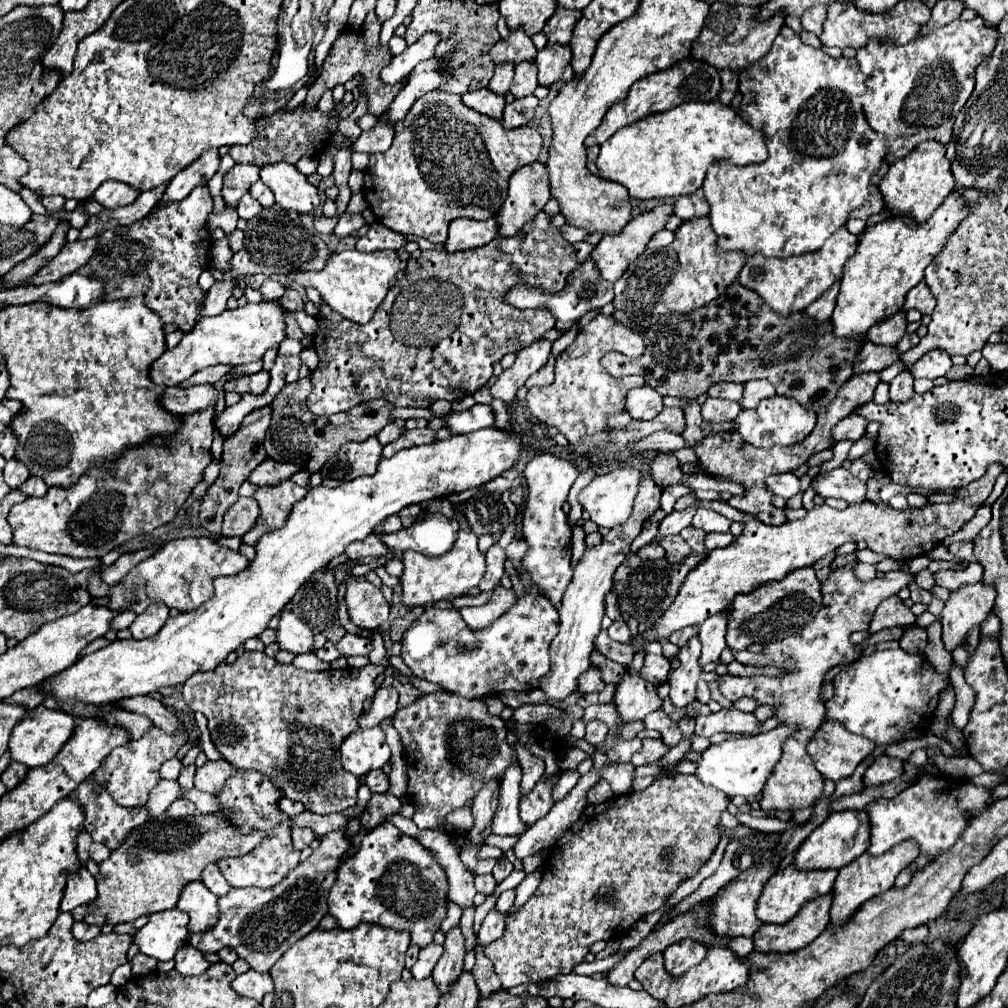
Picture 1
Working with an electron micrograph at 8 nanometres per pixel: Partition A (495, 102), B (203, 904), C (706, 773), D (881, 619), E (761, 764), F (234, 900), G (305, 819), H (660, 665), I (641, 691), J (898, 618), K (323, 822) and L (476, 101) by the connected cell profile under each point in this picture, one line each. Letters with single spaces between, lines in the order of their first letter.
A L
B
C E
D J
F
G K
H
I

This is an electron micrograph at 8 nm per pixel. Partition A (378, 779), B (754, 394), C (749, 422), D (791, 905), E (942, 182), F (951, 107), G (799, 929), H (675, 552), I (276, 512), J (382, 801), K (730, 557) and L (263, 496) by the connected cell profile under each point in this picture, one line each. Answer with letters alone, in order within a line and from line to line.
A
B
C
D
E
F
G
H
I L
J
K

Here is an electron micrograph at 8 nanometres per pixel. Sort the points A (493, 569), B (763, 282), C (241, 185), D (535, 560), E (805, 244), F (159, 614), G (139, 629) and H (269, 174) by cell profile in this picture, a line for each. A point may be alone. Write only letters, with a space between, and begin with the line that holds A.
A
B
C
D
E
F G
H

